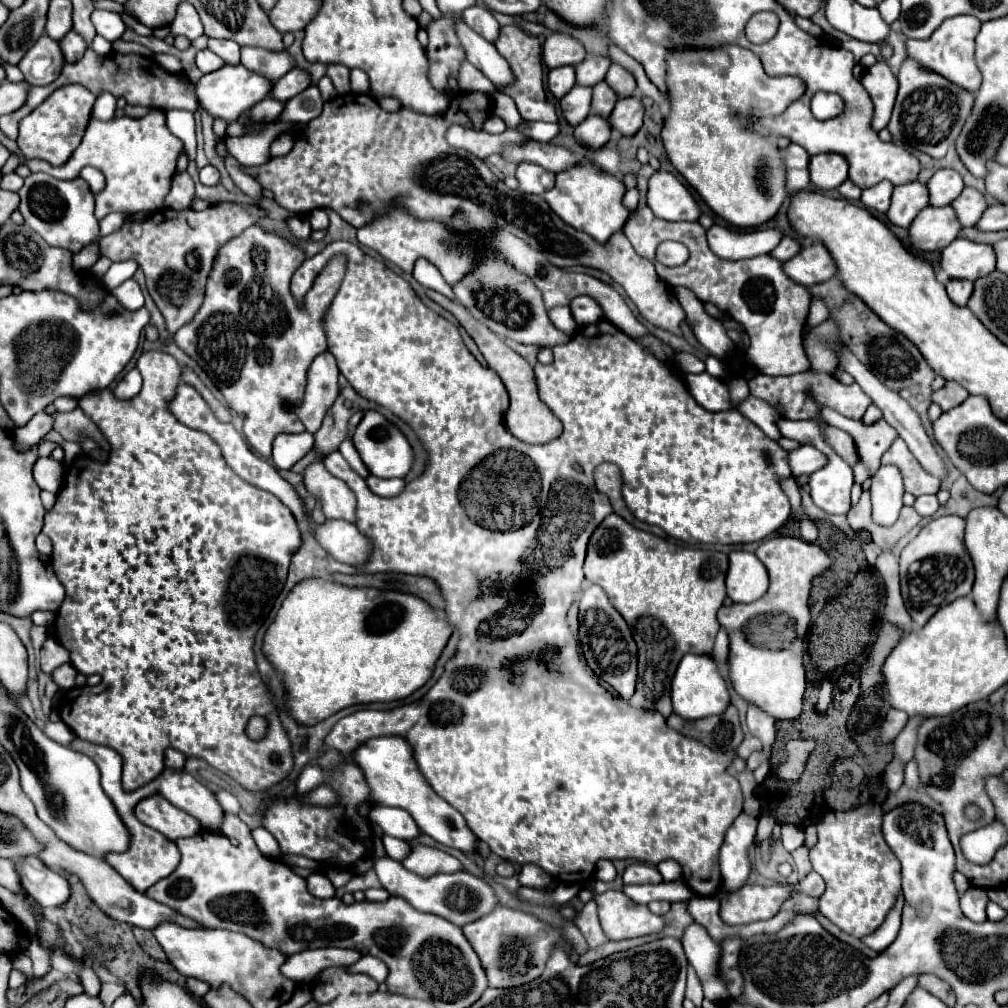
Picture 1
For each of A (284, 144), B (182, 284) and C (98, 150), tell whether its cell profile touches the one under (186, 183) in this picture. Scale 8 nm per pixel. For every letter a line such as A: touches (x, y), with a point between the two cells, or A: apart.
A: apart
B: touches (176, 209)
C: touches (170, 188)

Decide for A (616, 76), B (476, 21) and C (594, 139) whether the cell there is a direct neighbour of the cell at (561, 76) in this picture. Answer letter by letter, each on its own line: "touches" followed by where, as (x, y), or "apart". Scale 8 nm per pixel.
A: apart
B: apart
C: apart

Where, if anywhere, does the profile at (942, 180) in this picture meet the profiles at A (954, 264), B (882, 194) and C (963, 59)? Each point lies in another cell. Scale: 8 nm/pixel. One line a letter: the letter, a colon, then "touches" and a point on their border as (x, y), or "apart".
A: apart
B: apart
C: apart

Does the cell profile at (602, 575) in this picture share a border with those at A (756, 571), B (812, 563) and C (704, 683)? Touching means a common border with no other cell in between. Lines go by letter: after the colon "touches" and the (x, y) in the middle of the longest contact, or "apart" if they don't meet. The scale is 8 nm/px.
A: touches (726, 576)
B: touches (717, 615)
C: touches (675, 671)

